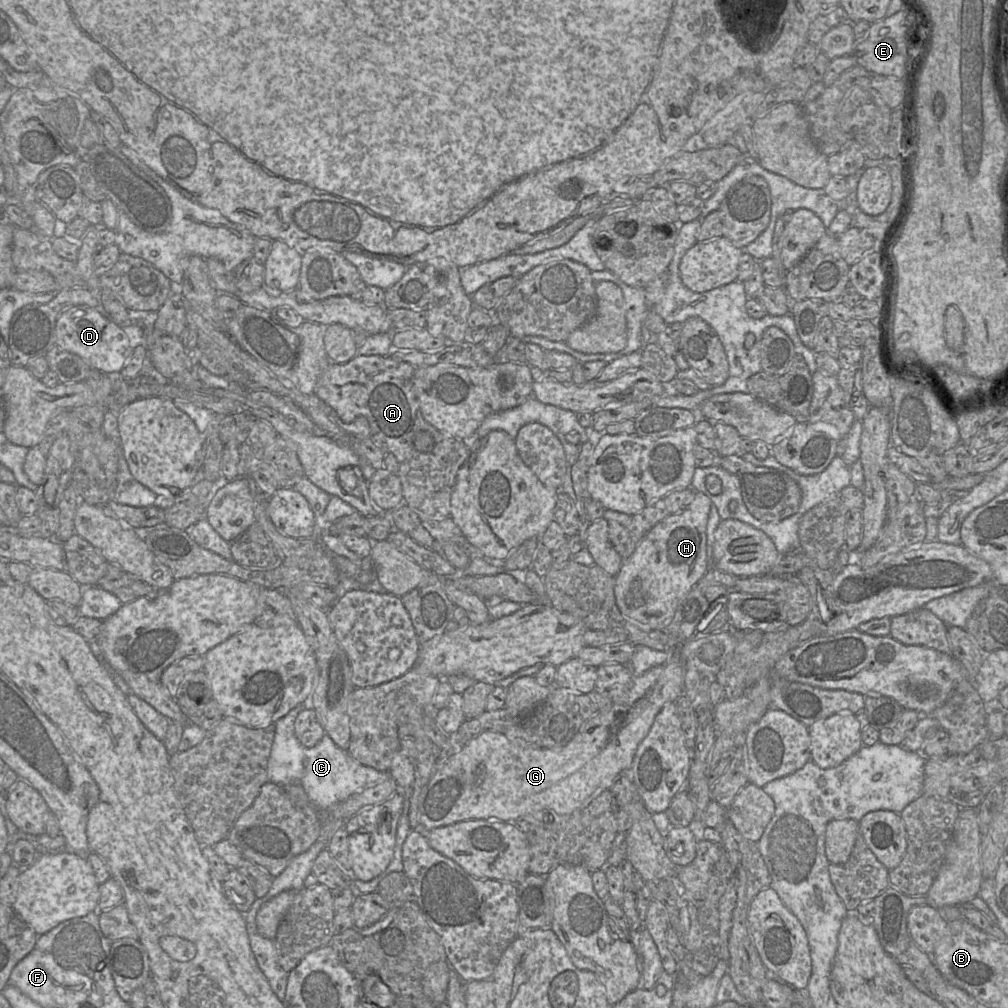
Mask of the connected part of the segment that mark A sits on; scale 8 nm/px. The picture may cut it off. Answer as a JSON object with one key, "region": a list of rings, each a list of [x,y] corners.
{"region":[[[357,354],[354,358],[352,358],[350,361],[344,364],[337,364],[333,362],[329,363],[329,365],[322,372],[322,374],[317,380],[314,389],[314,394],[318,398],[320,398],[323,402],[325,402],[328,406],[330,406],[334,410],[334,412],[338,415],[338,417],[345,423],[352,422],[358,416],[364,416],[368,420],[370,426],[370,439],[377,447],[385,449],[388,452],[391,452],[398,461],[399,470],[397,474],[402,484],[402,493],[404,497],[403,503],[406,504],[420,518],[424,520],[440,521],[450,517],[451,493],[456,481],[458,471],[468,457],[469,449],[462,439],[458,439],[442,433],[424,419],[413,387],[413,375],[415,369],[416,368],[411,364],[404,362],[402,360],[392,359],[390,356],[380,356],[380,355],[365,356]]]}

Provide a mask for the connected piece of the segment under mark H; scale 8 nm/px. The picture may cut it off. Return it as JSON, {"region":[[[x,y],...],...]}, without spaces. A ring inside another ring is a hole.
{"region":[[[695,492],[692,502],[681,512],[668,515],[652,527],[637,545],[633,554],[623,561],[615,577],[615,598],[624,617],[645,631],[668,625],[678,607],[710,567],[707,558],[707,522],[712,502],[702,493]]]}

